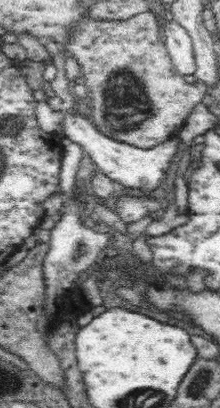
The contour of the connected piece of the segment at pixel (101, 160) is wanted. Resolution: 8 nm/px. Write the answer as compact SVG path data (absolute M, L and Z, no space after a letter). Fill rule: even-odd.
M76 110L66 112L61 125L61 132L57 132L55 136L57 138L67 137L67 139L79 144L84 154L91 156L92 161L100 171L105 176L112 178L115 183L128 189L140 189L147 192L155 191L158 187L164 186L161 185L161 182L166 178L166 173L180 143L179 137L173 137L153 148L142 149L105 136L91 122L90 118L82 116Z

